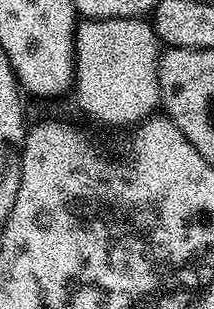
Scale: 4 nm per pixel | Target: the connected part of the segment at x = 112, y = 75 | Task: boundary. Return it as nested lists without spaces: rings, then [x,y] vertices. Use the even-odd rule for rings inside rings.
[[[82,18],[73,38],[75,92],[82,113],[109,127],[124,129],[148,119],[161,107],[157,62],[162,50],[152,22],[144,18]]]

